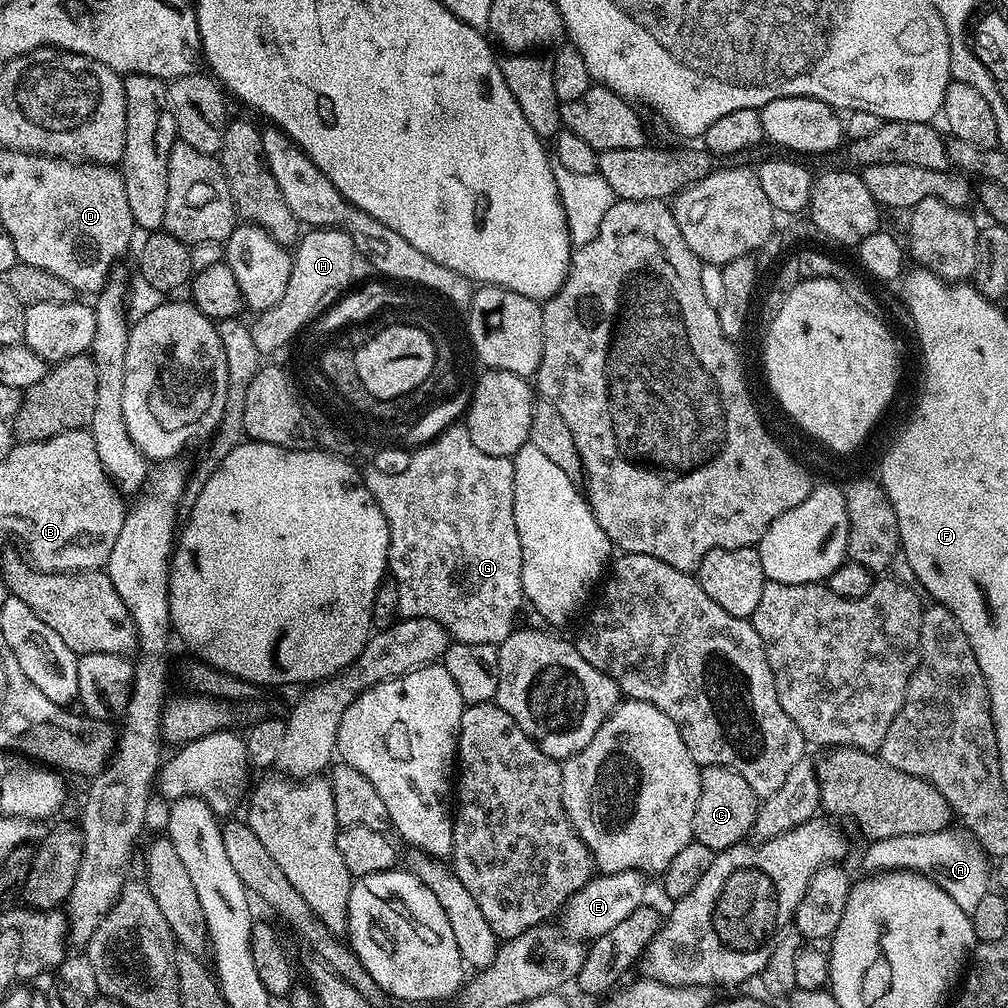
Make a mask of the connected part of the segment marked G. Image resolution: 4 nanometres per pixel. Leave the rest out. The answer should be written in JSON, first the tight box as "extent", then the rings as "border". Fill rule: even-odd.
{"extent":[362,422,525,645],"border":[[[455,422],[444,432],[438,434],[427,444],[419,445],[412,452],[410,466],[402,470],[402,474],[382,474],[375,470],[365,471],[362,476],[364,486],[370,490],[372,500],[380,507],[388,529],[388,572],[396,581],[398,602],[397,613],[404,618],[430,618],[438,622],[448,631],[449,637],[458,644],[495,644],[499,645],[517,627],[516,615],[520,612],[520,604],[525,603],[522,590],[522,546],[518,538],[518,526],[514,526],[514,466],[507,456],[485,454],[474,446],[468,433],[468,425]]]}

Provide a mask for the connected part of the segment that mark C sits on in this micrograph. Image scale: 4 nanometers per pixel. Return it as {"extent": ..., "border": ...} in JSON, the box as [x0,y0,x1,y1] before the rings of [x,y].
{"extent":[692,766,760,854],"border":[[[703,766],[700,770],[700,789],[698,790],[698,807],[694,810],[692,838],[710,846],[715,854],[725,852],[735,844],[747,841],[756,815],[760,809],[760,800],[750,790],[750,782],[726,766]]]}

